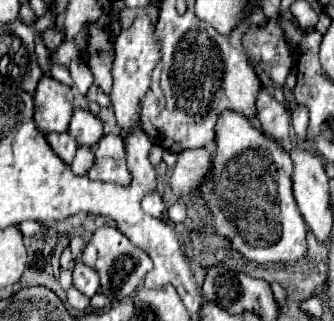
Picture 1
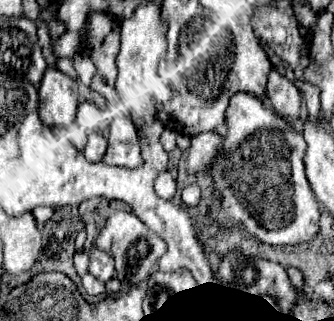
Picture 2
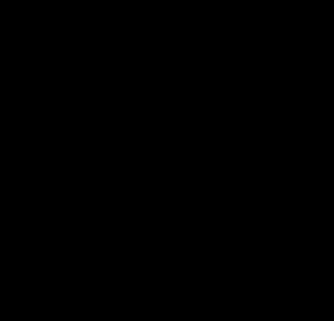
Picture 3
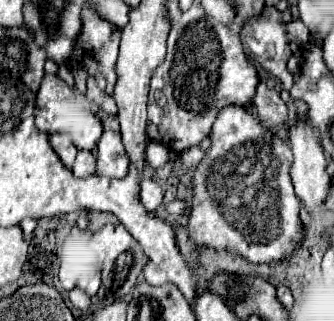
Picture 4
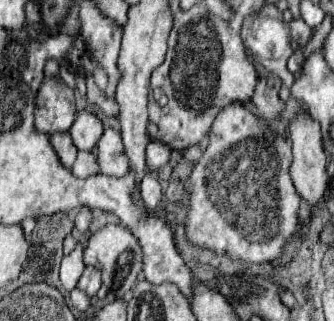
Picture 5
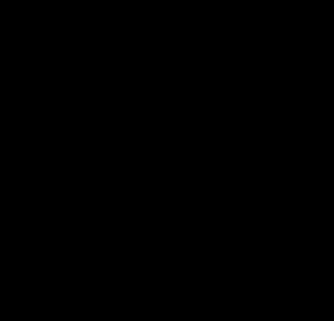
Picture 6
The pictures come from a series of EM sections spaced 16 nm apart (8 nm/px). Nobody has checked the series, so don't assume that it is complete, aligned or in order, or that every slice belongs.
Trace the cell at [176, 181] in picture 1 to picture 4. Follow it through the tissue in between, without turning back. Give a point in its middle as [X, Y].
[193, 156]

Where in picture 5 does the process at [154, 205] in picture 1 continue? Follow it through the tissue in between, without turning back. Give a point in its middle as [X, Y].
[152, 191]

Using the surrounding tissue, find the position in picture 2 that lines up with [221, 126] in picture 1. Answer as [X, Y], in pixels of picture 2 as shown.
[233, 110]

